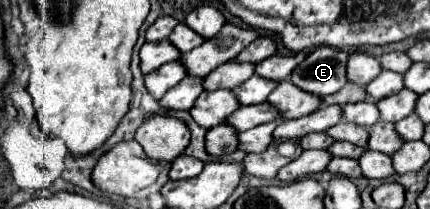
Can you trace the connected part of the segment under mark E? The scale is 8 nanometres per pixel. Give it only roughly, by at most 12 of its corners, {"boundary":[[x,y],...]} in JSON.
{"boundary":[[316,48],[292,82],[328,96],[346,82],[348,52]]}

